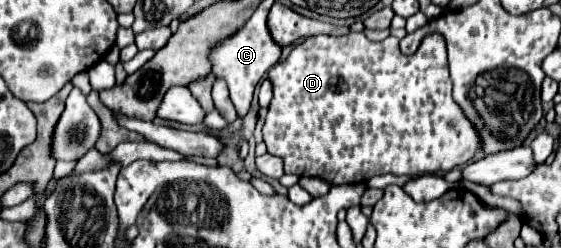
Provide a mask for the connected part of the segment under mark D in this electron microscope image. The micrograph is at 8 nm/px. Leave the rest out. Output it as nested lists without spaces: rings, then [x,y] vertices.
[[[347,33],[347,35],[315,35],[307,37],[303,43],[295,45],[287,59],[279,61],[271,71],[269,79],[273,83],[273,99],[265,117],[263,125],[263,139],[267,145],[267,151],[271,155],[283,157],[285,173],[293,173],[297,177],[319,177],[327,181],[329,185],[343,185],[343,183],[365,183],[373,175],[383,173],[395,173],[395,175],[425,175],[425,173],[445,173],[451,171],[457,165],[469,163],[475,153],[479,151],[479,137],[475,127],[465,119],[459,105],[451,97],[451,79],[447,69],[447,51],[445,51],[445,39],[437,33],[427,35],[419,49],[413,55],[403,55],[399,51],[399,39],[389,35],[385,41],[373,43],[363,33]]]

